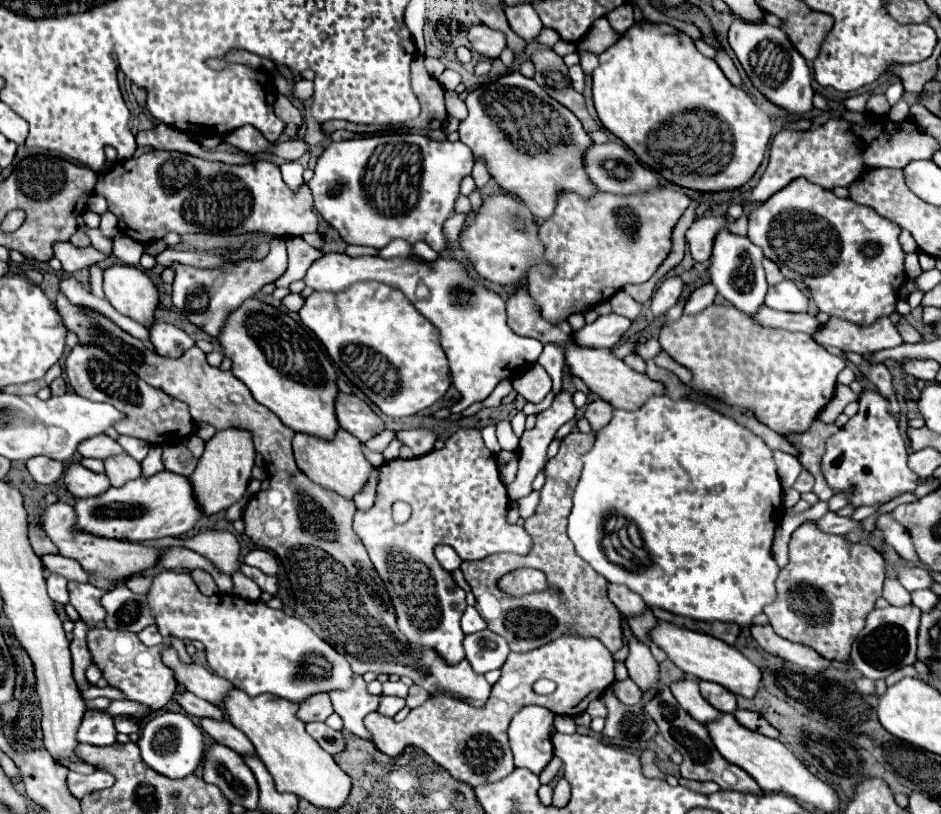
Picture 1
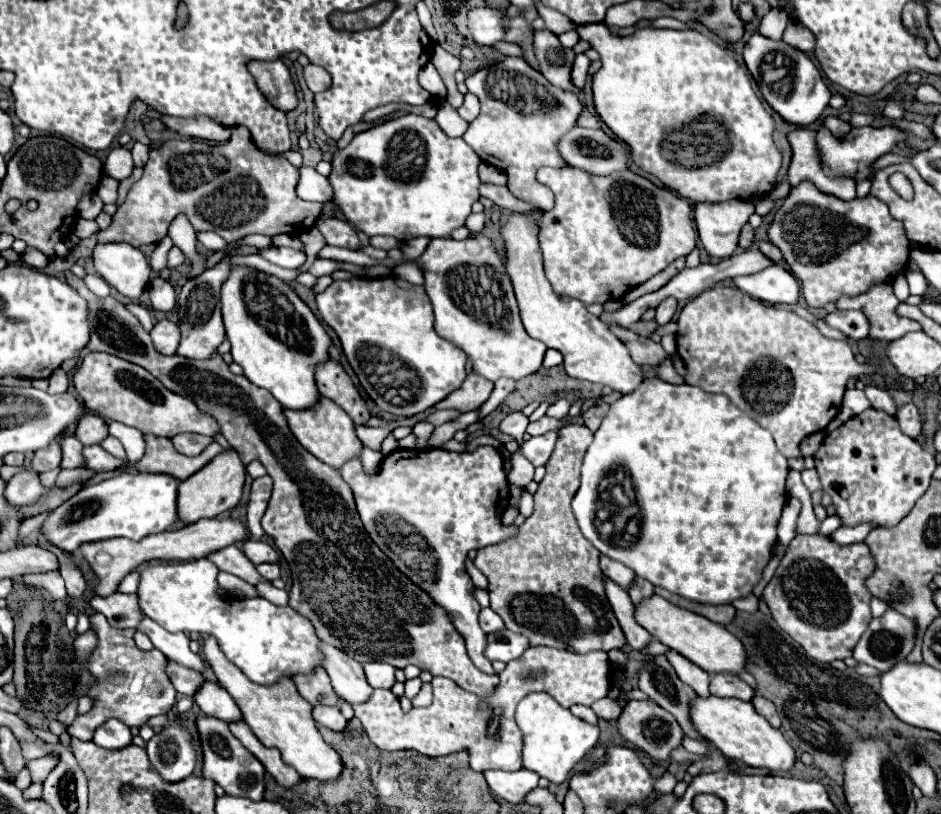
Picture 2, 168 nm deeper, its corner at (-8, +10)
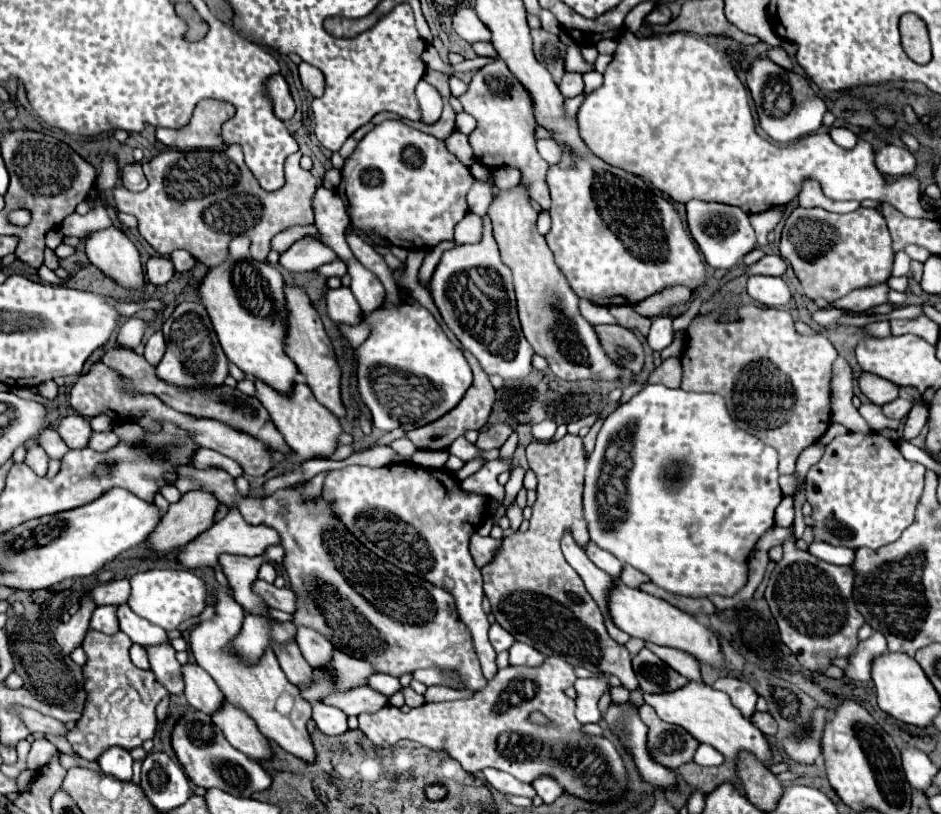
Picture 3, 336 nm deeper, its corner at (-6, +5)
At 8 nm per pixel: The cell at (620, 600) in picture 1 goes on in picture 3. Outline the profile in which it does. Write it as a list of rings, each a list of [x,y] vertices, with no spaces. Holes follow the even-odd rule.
[[[592,540],[586,544],[584,550],[586,550],[588,558],[590,558],[600,570],[604,570],[606,574],[610,574],[612,578],[618,578],[618,576],[620,576],[620,572],[622,572],[622,562],[620,562],[618,558],[610,556],[610,552],[598,548]]]

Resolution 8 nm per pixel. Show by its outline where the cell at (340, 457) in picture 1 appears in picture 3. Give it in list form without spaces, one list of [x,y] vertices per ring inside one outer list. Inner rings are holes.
[[[254,380],[254,386],[256,386],[256,398],[268,410],[274,426],[284,436],[286,444],[302,460],[310,460],[310,458],[316,458],[316,456],[330,456],[334,452],[334,448],[338,446],[338,436],[342,434],[340,422],[326,406],[322,406],[314,398],[312,390],[304,382],[296,382],[290,394],[274,392],[274,388],[262,384],[262,380]]]

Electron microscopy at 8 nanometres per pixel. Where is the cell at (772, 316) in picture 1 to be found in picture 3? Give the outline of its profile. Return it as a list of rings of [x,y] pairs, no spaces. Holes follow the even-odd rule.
[[[872,322],[872,324],[866,326],[866,332],[868,332],[870,336],[874,336],[874,338],[886,338],[886,336],[892,334],[888,322]]]

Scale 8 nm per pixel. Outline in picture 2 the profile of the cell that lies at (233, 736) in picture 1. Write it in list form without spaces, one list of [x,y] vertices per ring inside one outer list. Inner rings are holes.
[[[206,681],[204,687],[200,687],[200,691],[194,695],[194,701],[200,707],[200,711],[208,717],[216,717],[226,723],[242,721],[242,713],[234,699],[228,695],[226,689],[218,687],[216,683]]]

